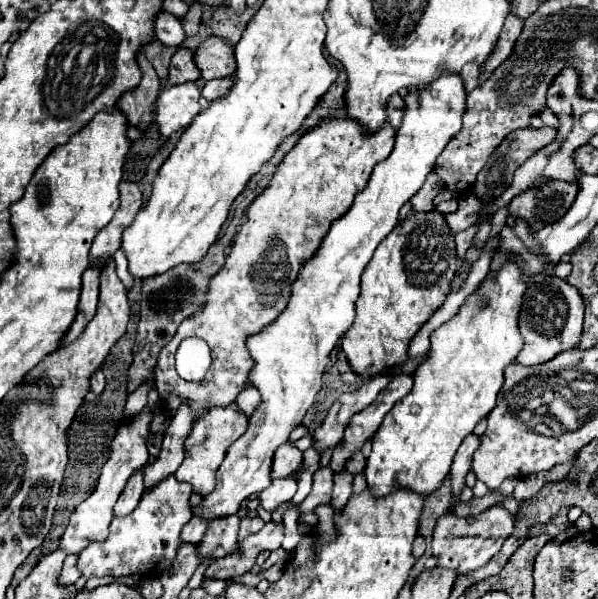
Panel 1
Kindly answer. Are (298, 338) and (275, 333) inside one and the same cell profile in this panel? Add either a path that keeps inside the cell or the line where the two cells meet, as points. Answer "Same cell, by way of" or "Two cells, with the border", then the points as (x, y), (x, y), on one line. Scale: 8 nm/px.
Same cell, by way of (286, 338)

